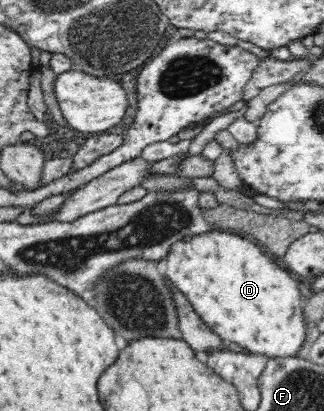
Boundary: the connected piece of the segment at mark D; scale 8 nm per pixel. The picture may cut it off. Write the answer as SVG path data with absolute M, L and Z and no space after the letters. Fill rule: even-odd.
M228 230L186 236L172 244L162 266L163 275L189 299L203 322L226 344L235 342L250 353L268 359L300 356L307 323L299 280L273 263L270 254L261 251L255 243Z

